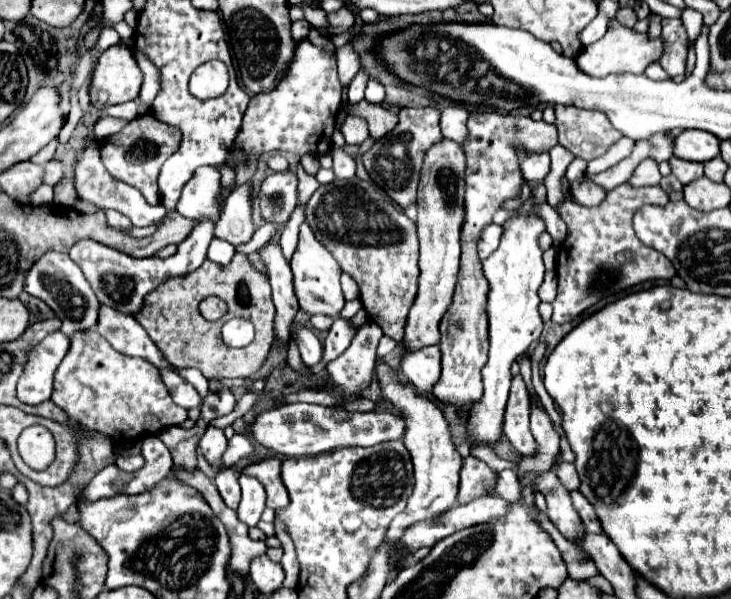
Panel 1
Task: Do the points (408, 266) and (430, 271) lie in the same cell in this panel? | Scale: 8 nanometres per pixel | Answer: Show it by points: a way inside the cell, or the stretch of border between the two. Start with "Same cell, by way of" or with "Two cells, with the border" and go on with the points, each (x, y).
Two cells, with the border (402, 341), (409, 311), (418, 295), (420, 241), (416, 223)

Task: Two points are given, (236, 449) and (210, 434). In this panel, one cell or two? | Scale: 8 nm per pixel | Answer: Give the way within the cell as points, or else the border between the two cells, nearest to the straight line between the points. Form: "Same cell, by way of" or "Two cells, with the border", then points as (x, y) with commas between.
Two cells, with the border (220, 466), (223, 453), (225, 453), (225, 451), (227, 450), (228, 440)

